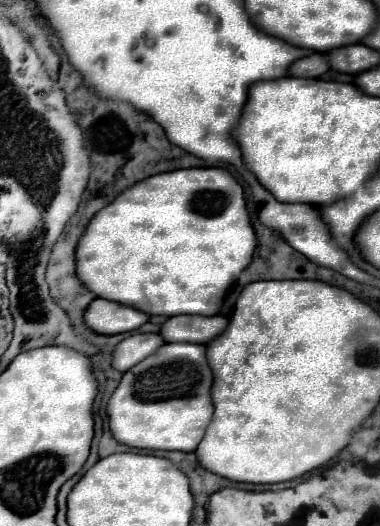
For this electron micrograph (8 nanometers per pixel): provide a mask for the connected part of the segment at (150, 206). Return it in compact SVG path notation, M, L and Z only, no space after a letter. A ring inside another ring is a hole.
M178 169L178 171L158 173L158 175L152 175L148 179L134 183L132 187L124 189L112 203L108 203L104 209L100 209L90 219L90 223L86 225L82 237L76 245L76 277L96 297L116 301L122 305L132 305L132 307L140 309L142 313L152 313L152 315L160 315L160 313L216 315L222 301L224 301L228 287L236 281L238 273L250 263L254 247L256 247L256 237L254 237L254 229L252 229L250 219L248 219L248 211L244 207L244 193L242 193L242 187L238 185L238 181L226 169Z

